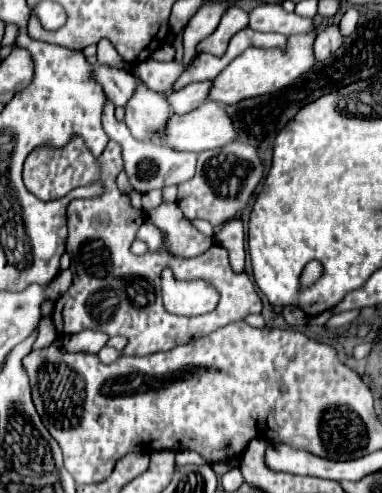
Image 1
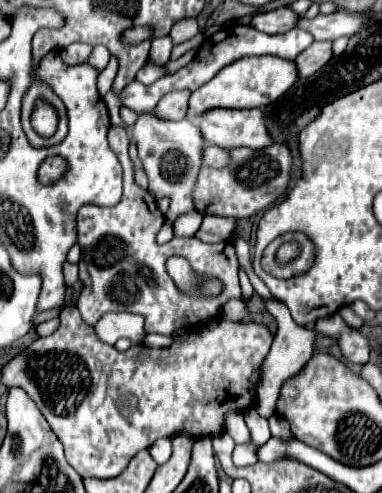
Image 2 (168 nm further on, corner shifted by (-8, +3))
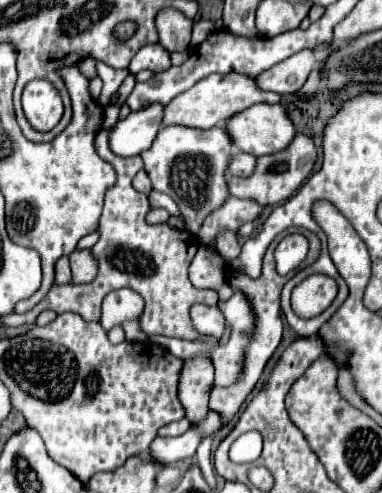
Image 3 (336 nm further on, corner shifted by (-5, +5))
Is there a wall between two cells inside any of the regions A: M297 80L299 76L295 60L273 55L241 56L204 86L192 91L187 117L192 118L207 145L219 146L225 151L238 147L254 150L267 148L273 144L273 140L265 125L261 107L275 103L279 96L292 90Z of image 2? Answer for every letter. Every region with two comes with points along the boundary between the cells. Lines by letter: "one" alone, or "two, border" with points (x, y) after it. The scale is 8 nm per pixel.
A: two, border (260, 108), (211, 107), (192, 118)

